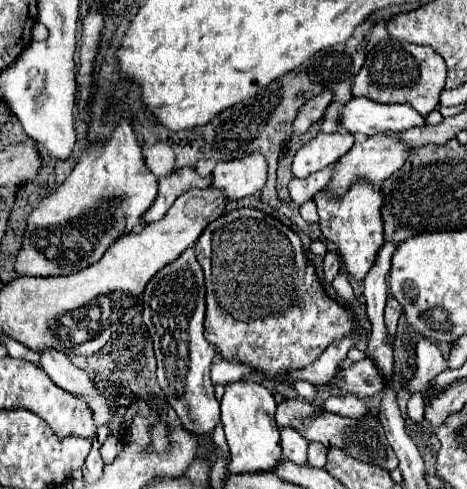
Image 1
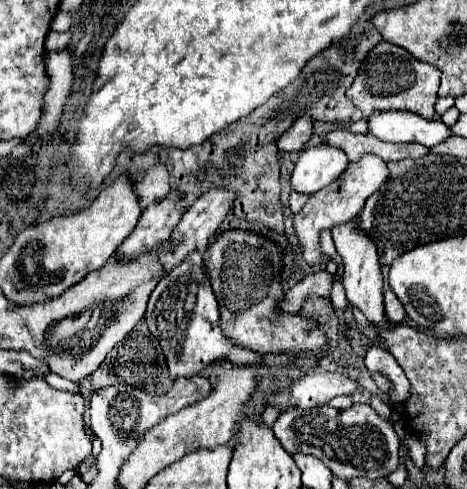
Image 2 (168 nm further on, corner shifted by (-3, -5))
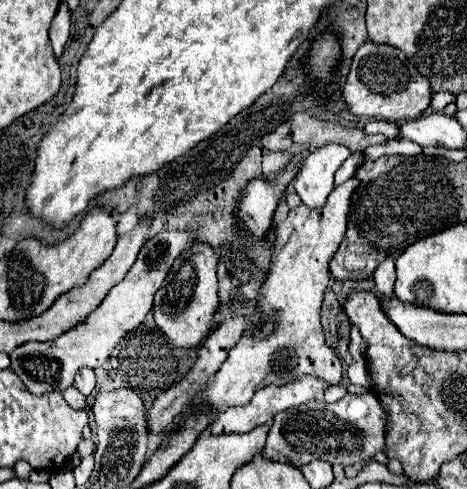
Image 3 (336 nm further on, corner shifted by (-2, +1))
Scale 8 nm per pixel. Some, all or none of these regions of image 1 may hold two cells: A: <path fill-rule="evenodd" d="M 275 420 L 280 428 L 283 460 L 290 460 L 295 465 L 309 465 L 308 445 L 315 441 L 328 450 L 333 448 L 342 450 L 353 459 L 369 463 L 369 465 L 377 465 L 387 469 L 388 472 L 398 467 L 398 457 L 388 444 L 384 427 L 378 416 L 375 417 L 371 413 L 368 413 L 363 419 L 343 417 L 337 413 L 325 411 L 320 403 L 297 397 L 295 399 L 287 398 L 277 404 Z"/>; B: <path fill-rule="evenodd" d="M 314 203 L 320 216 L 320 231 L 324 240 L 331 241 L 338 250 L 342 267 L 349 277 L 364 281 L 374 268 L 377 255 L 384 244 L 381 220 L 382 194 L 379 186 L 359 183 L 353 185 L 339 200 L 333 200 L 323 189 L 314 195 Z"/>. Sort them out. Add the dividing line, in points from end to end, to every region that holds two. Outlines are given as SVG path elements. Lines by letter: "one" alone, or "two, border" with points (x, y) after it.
A: two, border (280, 428), (294, 428), (308, 444)
B: one

